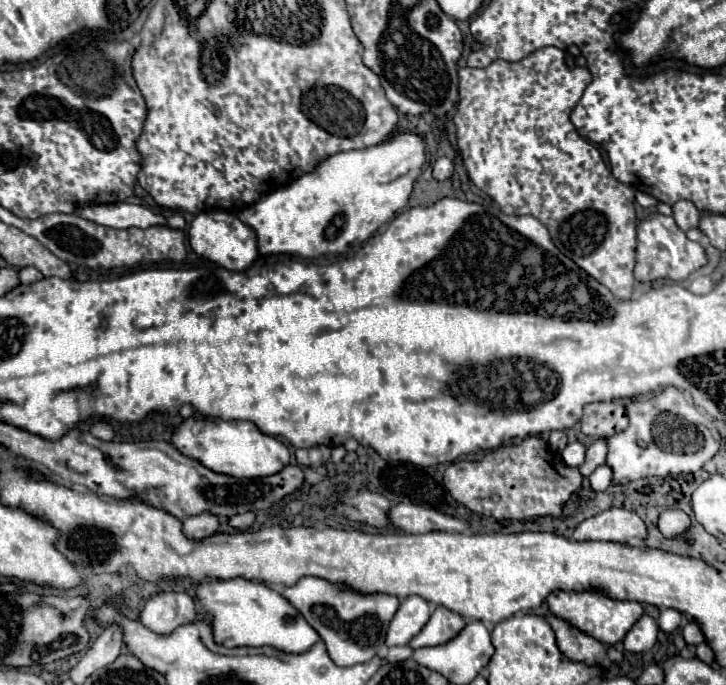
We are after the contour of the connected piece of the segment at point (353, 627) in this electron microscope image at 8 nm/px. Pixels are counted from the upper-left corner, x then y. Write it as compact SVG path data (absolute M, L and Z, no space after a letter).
M302 578L298 584L282 590L282 596L296 606L306 622L326 642L330 658L338 666L354 666L368 662L374 656L384 656L386 626L394 618L400 602L390 594L362 594L348 588L342 582L330 582L324 578Z

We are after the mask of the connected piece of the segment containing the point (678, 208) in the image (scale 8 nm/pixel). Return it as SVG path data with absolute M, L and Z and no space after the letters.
M680 200L672 206L674 210L674 220L678 224L678 228L682 228L684 232L688 232L690 228L696 228L698 226L698 220L700 220L700 212L696 210L696 206L692 202L686 202L686 200Z

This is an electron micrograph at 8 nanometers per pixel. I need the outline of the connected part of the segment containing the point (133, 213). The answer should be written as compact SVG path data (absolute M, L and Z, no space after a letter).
M128 202L84 206L84 208L78 208L76 214L110 228L132 228L132 226L150 228L156 224L166 224L166 218L162 214L154 214L144 206L128 204Z

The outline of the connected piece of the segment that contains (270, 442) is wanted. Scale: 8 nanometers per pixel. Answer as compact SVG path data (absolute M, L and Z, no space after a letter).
M194 414L194 418L182 422L176 428L172 444L178 446L178 450L184 454L190 454L190 458L198 458L206 468L218 474L230 474L234 478L264 478L278 474L284 466L290 464L290 450L274 436L262 434L254 422L214 420Z

